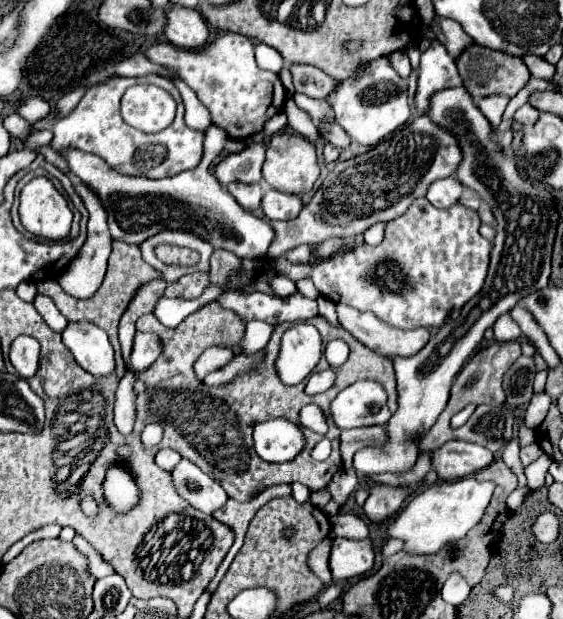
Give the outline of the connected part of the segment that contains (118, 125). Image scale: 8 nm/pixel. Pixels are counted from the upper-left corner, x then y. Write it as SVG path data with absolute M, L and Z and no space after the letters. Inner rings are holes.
M114 78L112 82L88 88L82 100L78 102L78 106L72 110L72 114L54 122L52 148L62 150L70 146L82 152L96 154L120 174L146 176L146 178L168 178L168 176L176 176L178 172L192 170L200 164L202 142L204 142L204 132L192 130L184 124L184 104L182 104L178 88L170 80L166 78ZM134 84L156 84L164 88L166 92L170 92L170 96L178 102L176 120L166 130L158 134L146 134L146 132L138 132L136 128L128 126L122 120L120 98L126 92L126 88Z

